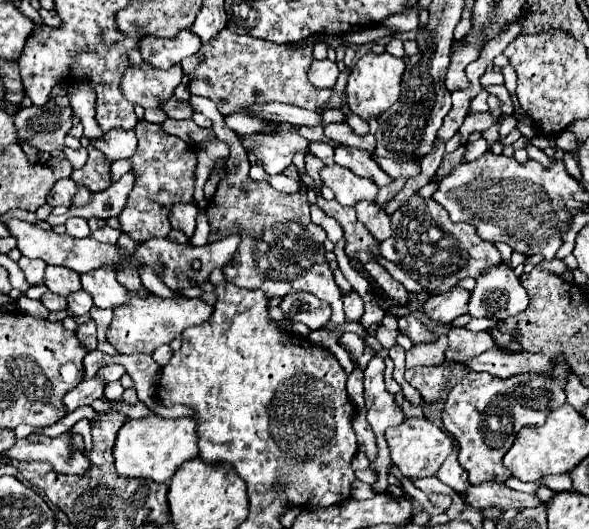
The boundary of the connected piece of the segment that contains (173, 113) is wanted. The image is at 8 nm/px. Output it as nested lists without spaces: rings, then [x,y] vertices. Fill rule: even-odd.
[[[171,97],[167,103],[163,103],[161,109],[163,109],[171,119],[191,119],[191,115],[193,115],[193,109],[191,109],[189,101],[179,103],[175,97]]]

